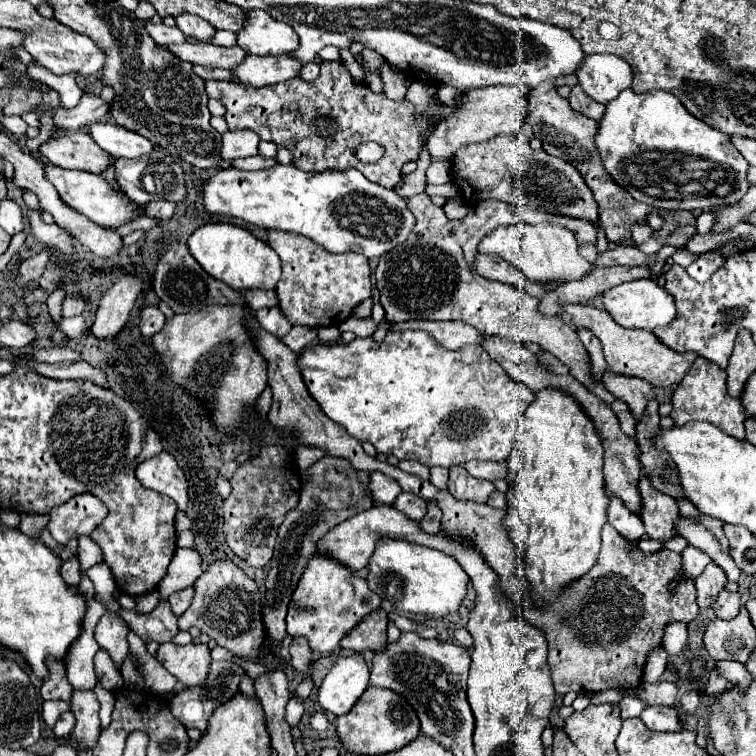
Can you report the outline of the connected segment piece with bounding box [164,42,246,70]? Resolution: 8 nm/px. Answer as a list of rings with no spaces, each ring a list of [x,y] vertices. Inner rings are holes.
[[[186,42],[170,44],[164,48],[168,48],[176,58],[180,58],[184,62],[228,70],[234,68],[234,64],[238,64],[238,60],[242,60],[242,56],[246,54],[238,46],[220,48],[220,46],[210,46],[210,44],[186,44]]]

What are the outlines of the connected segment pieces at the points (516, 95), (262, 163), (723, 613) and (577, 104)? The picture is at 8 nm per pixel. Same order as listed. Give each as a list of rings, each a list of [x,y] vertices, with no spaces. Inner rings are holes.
[[[498,86],[498,88],[478,88],[474,92],[466,92],[464,106],[450,118],[446,124],[438,126],[428,138],[428,154],[432,162],[444,160],[452,162],[454,154],[468,144],[478,144],[492,140],[500,134],[516,134],[520,132],[524,114],[526,114],[526,92],[530,88],[522,86]]]
[[[254,156],[254,158],[246,158],[246,160],[234,160],[232,166],[240,168],[240,170],[260,170],[260,168],[272,168],[278,162],[274,158],[262,158],[262,156]]]
[[[722,590],[722,592],[718,592],[718,598],[714,600],[712,610],[716,612],[718,618],[730,620],[730,618],[734,618],[734,612],[738,612],[740,606],[742,606],[742,602],[740,602],[740,596],[736,592]]]
[[[574,86],[574,88],[570,90],[568,102],[570,102],[572,110],[576,110],[576,112],[592,118],[592,120],[600,120],[600,118],[602,118],[604,106],[598,104],[598,102],[594,102],[594,100],[590,100],[590,96],[586,96],[586,94],[582,92],[582,88],[578,88],[578,86]]]

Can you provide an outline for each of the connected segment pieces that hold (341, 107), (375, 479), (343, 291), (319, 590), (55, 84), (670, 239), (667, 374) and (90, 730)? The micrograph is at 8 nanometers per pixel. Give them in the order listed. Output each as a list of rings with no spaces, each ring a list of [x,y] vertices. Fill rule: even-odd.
[[[340,60],[322,62],[320,68],[320,76],[312,82],[290,78],[282,84],[250,88],[236,82],[212,80],[206,82],[206,92],[210,98],[216,98],[226,106],[226,122],[230,130],[250,128],[260,140],[288,148],[294,156],[294,166],[306,172],[356,168],[370,182],[386,188],[398,184],[402,178],[402,164],[418,160],[426,142],[422,132],[436,128],[462,106],[462,96],[456,96],[452,104],[444,104],[434,96],[418,116],[416,106],[408,98],[390,100],[384,94],[372,92],[366,84],[356,82]],[[368,140],[378,140],[386,148],[386,154],[378,164],[362,164],[354,156],[356,146]]]
[[[380,472],[370,474],[370,490],[374,494],[374,500],[382,502],[382,504],[392,504],[396,500],[396,496],[402,492],[398,488],[398,482],[394,482],[392,478],[388,478]]]
[[[270,228],[266,230],[268,244],[276,250],[282,260],[282,278],[278,280],[276,294],[280,300],[280,310],[286,314],[290,324],[322,328],[338,326],[348,320],[354,308],[370,298],[370,264],[362,254],[332,254],[322,246],[302,238],[300,234]]]
[[[312,556],[298,588],[288,606],[286,626],[292,638],[304,636],[314,652],[328,654],[332,652],[344,634],[348,634],[364,616],[374,612],[380,606],[382,598],[370,592],[364,578],[352,576],[334,560],[322,560],[322,556]]]
[[[36,64],[36,68],[28,68],[34,76],[36,76],[36,80],[42,80],[44,84],[48,84],[50,88],[54,88],[58,94],[60,94],[60,100],[62,100],[62,106],[66,108],[66,110],[70,110],[70,108],[74,108],[74,104],[78,104],[78,100],[82,98],[82,90],[78,88],[78,84],[76,84],[76,73],[72,72],[72,74],[64,74],[64,76],[56,76],[56,74],[52,74],[50,70],[46,70],[46,68],[42,68],[40,64]]]
[[[672,210],[670,214],[664,216],[662,228],[654,230],[650,238],[662,244],[684,248],[694,234],[696,234],[696,216],[688,210]]]
[[[566,304],[562,308],[566,314],[570,314],[570,322],[574,328],[586,328],[586,330],[594,332],[594,336],[602,342],[608,370],[612,370],[616,374],[642,378],[642,380],[650,382],[654,388],[668,388],[668,386],[676,386],[678,380],[682,380],[682,376],[690,370],[690,364],[696,360],[696,354],[690,354],[690,352],[678,354],[678,352],[666,348],[664,344],[658,342],[658,338],[652,332],[630,330],[630,328],[622,328],[622,326],[614,324],[606,310],[594,308],[590,304]]]
[[[74,690],[72,712],[76,716],[76,728],[72,734],[82,742],[82,746],[94,748],[94,740],[100,736],[96,694],[92,690]]]

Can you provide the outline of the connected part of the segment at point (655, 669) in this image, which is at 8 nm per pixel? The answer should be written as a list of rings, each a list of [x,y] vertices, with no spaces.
[[[662,646],[652,648],[652,652],[646,656],[646,666],[644,666],[644,680],[658,684],[660,676],[666,668],[666,660],[668,660],[668,652]]]

